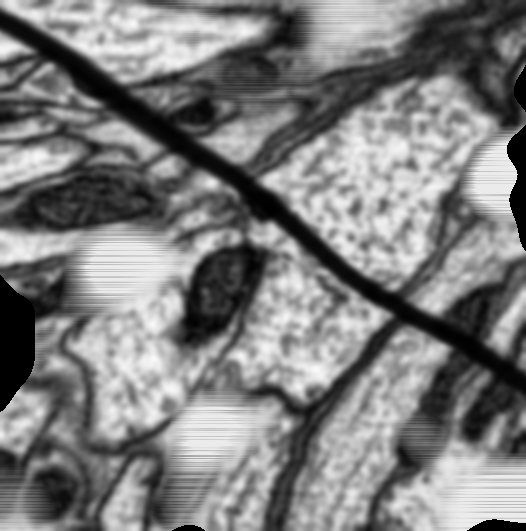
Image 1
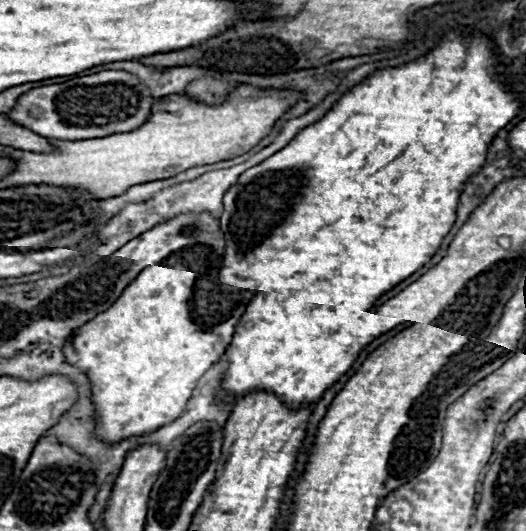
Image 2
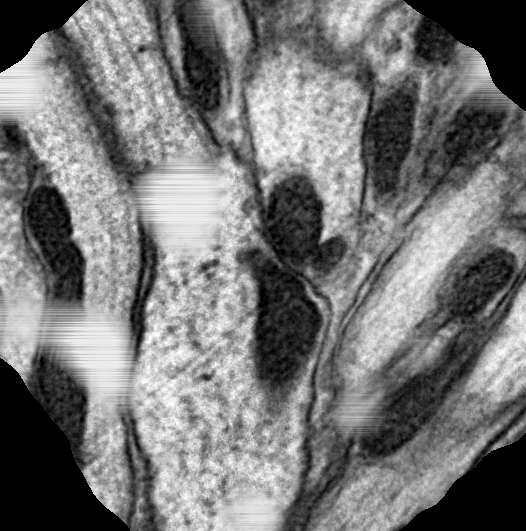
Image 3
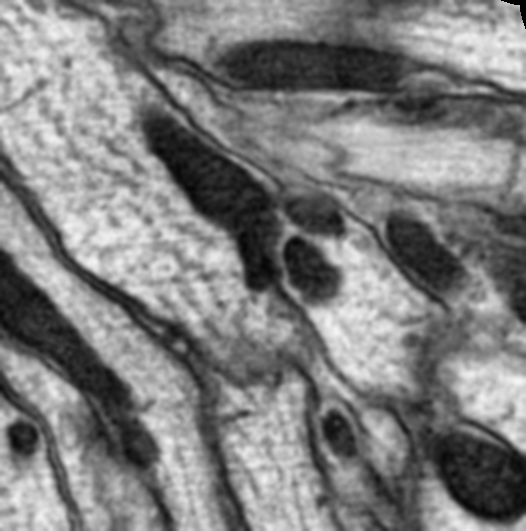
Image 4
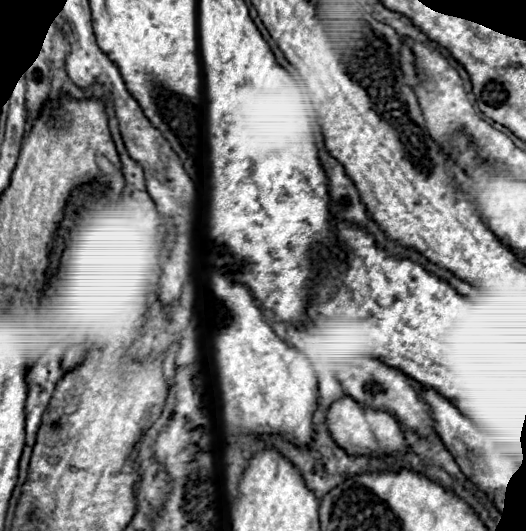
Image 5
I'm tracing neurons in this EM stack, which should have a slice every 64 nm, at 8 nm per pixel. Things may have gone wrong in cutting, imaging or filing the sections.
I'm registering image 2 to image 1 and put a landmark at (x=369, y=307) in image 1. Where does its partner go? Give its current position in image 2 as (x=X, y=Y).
(x=360, y=319)

